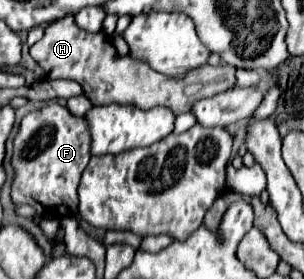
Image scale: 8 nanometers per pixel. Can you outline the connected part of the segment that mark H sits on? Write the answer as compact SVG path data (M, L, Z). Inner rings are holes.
M65 16L57 22L51 22L45 28L45 34L39 42L31 46L31 58L43 68L45 76L51 80L71 78L81 84L83 94L89 98L93 106L103 104L131 104L137 108L153 108L165 106L173 114L191 112L191 106L197 98L205 98L205 94L217 94L219 88L227 90L237 84L235 68L229 64L219 66L199 66L185 74L185 78L171 78L157 70L153 70L145 60L133 56L119 56L111 40L105 32L87 32L75 24L73 16ZM219 76L223 82L219 84Z

